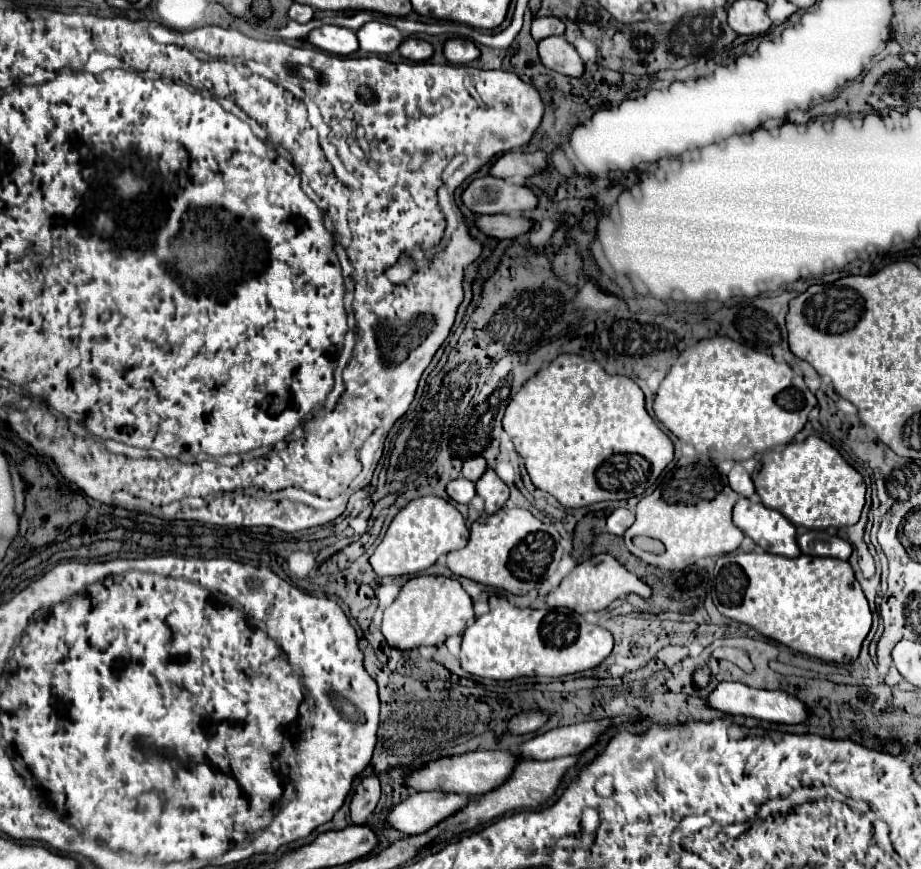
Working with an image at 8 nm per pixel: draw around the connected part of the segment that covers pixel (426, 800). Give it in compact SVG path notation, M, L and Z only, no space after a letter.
M421 791L395 805L387 815L387 823L407 835L423 833L431 825L437 825L437 821L443 821L443 817L455 813L455 809L463 809L467 801L471 801L471 795Z

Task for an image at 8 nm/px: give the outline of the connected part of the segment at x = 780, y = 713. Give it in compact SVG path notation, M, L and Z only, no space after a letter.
M719 683L707 697L705 697L707 707L717 709L727 715L739 715L739 717L753 717L769 723L799 723L807 717L807 709L801 701L795 697L783 693L783 691L761 691L747 687L743 683Z

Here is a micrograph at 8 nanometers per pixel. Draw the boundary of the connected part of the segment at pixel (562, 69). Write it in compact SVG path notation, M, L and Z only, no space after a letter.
M561 35L539 41L539 57L547 69L561 75L581 77L585 73L585 63L581 61L577 49Z

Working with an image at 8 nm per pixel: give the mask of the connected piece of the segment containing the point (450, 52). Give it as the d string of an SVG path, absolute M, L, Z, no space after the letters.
M453 37L453 39L449 39L445 43L443 53L445 53L447 61L457 63L457 65L465 65L465 63L471 63L473 59L479 57L479 47L473 41L469 41L469 39Z

